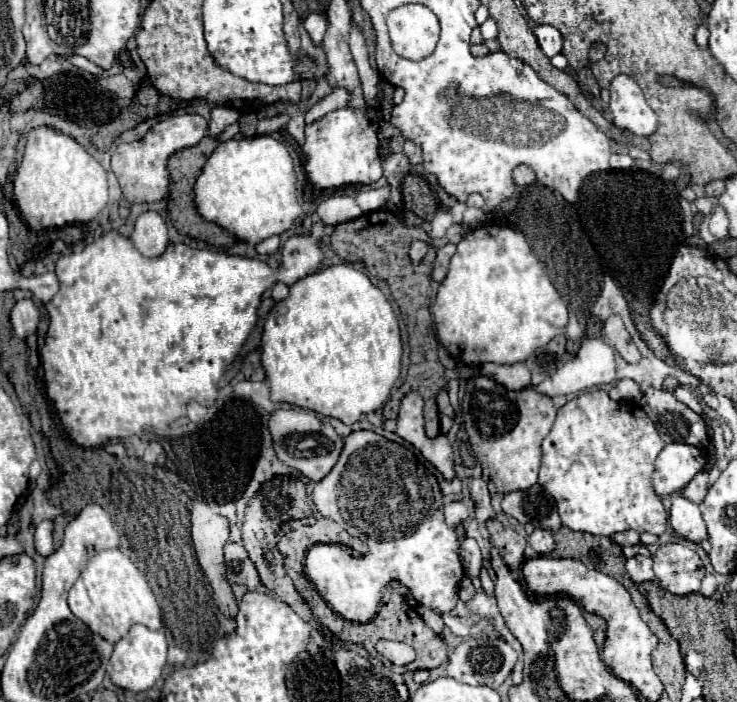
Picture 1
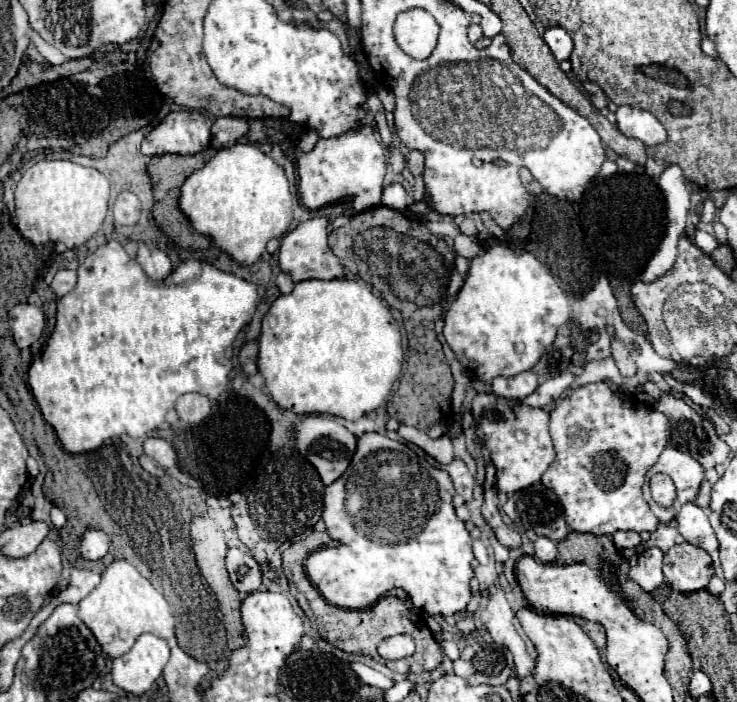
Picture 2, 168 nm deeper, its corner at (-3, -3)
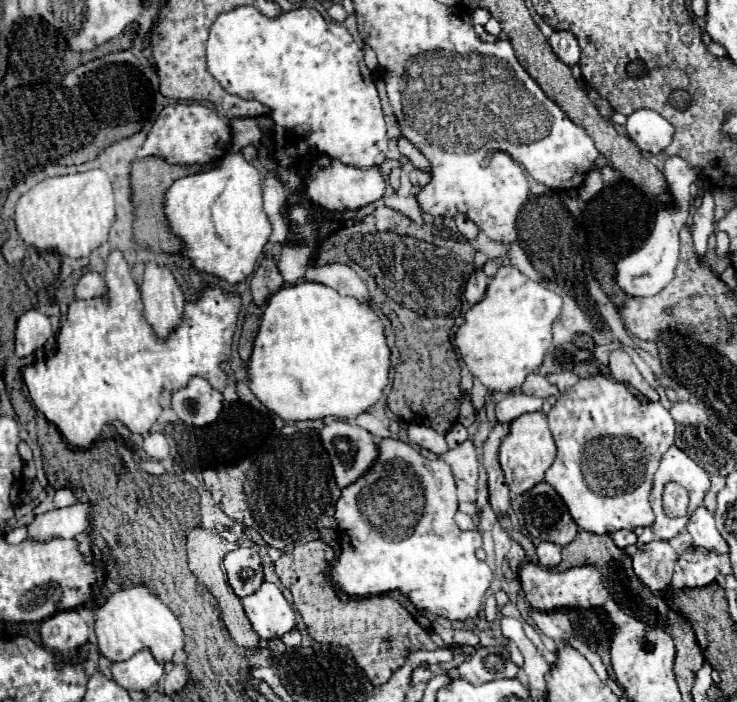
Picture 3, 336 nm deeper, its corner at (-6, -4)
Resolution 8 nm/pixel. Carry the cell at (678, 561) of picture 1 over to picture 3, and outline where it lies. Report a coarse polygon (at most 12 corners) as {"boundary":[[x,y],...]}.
{"boundary":[[697,546],[677,564],[685,586],[707,586],[719,574],[719,554]]}

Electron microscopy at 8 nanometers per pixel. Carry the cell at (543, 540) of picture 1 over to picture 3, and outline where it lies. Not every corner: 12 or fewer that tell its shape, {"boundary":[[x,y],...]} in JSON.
{"boundary":[[551,542],[537,546],[539,564],[553,568],[561,562],[561,546]]}

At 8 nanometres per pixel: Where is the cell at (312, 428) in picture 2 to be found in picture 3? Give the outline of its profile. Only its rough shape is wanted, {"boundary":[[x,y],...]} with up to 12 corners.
{"boundary":[[331,420],[321,440],[339,488],[351,486],[379,456],[375,436]]}

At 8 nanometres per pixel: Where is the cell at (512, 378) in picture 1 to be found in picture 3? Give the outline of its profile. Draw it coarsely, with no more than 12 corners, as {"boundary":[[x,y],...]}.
{"boundary":[[529,374],[521,390],[529,396],[551,398],[559,390],[541,374]]}

